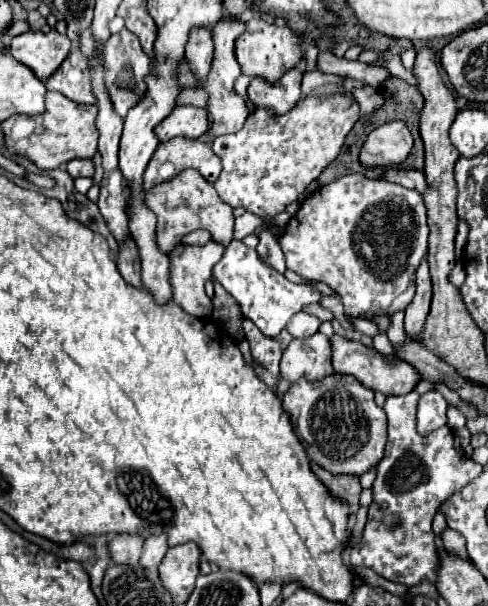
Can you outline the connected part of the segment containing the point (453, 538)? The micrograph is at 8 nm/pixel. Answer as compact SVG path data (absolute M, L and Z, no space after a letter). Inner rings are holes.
M446 527L442 531L442 543L444 543L444 547L450 547L450 553L458 553L460 557L466 557L468 559L466 547L464 547L464 541L462 541L462 535L458 531Z

